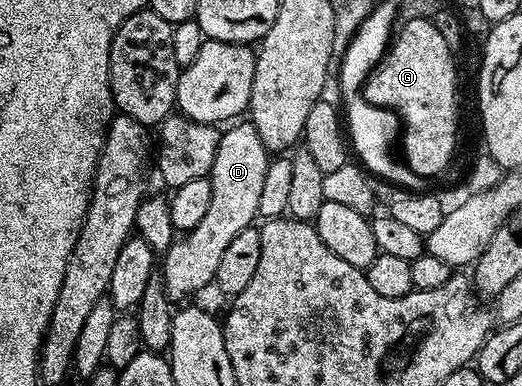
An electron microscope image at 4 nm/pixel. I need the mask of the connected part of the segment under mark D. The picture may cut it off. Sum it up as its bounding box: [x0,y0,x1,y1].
[159,120,271,299]

